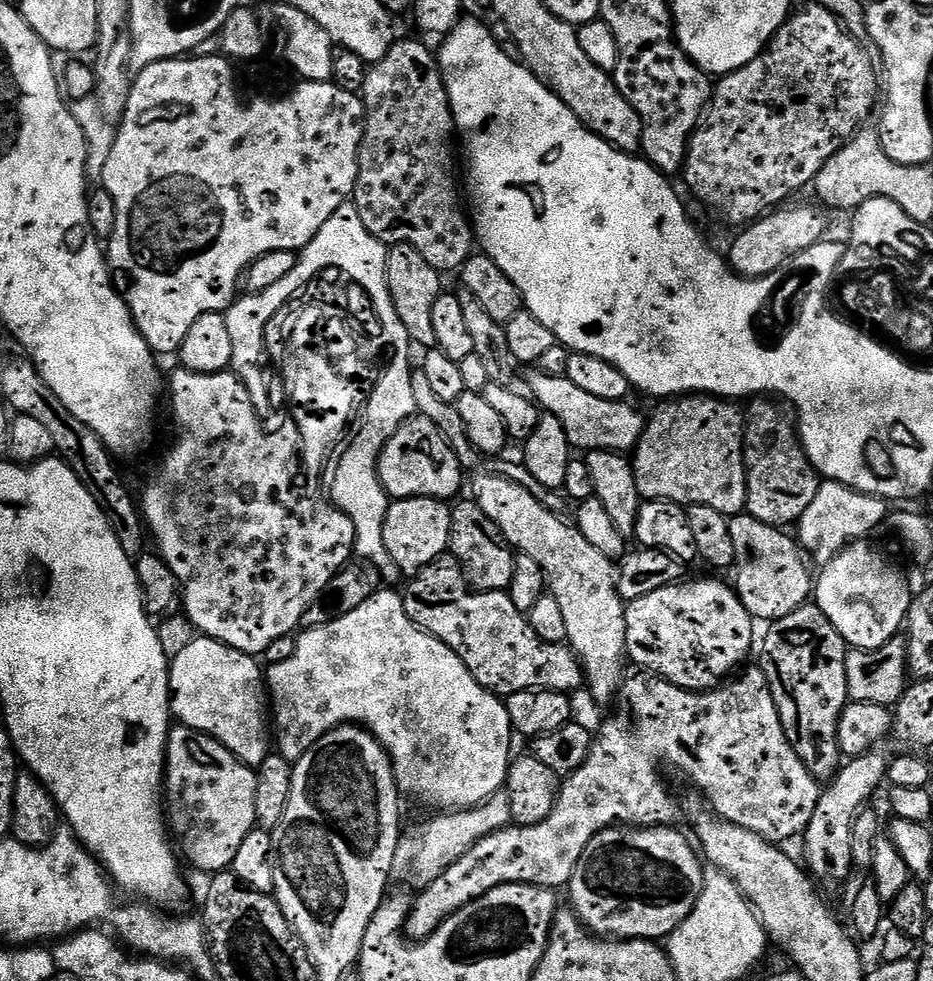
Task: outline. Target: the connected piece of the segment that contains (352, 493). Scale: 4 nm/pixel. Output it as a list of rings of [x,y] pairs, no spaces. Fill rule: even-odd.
[[[377,261],[374,264],[362,264],[362,266],[354,267],[354,275],[364,284],[368,284],[368,292],[372,292],[372,296],[376,296],[376,305],[372,308],[380,308],[380,316],[384,316],[384,324],[388,324],[388,332],[392,332],[392,340],[396,340],[396,353],[394,362],[379,373],[375,386],[368,392],[368,403],[362,408],[364,417],[361,418],[356,433],[354,431],[351,433],[350,439],[339,457],[340,465],[338,465],[339,460],[335,465],[336,496],[334,495],[334,503],[354,522],[355,555],[369,560],[374,567],[380,568],[381,578],[388,583],[385,585],[396,586],[396,583],[402,580],[402,573],[398,565],[390,558],[382,538],[390,497],[384,491],[380,481],[380,451],[386,446],[386,442],[390,442],[390,438],[394,438],[394,434],[407,420],[411,420],[413,416],[417,415],[411,385],[414,364],[408,361],[408,355],[414,351],[414,348],[406,334],[406,326],[402,326],[402,318],[398,318],[398,310],[394,310],[394,302],[390,298],[384,268]]]

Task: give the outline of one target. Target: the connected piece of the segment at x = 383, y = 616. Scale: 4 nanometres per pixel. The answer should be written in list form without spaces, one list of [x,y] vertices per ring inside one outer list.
[[[380,590],[373,591],[370,598],[366,598],[366,602],[362,602],[362,606],[358,606],[358,610],[350,610],[346,614],[336,617],[336,619],[329,622],[329,624],[319,624],[317,628],[304,628],[303,631],[296,636],[296,645],[294,646],[294,654],[290,654],[290,658],[286,658],[286,662],[278,662],[271,665],[266,672],[266,691],[270,697],[270,716],[274,721],[274,744],[278,747],[279,755],[284,756],[293,762],[300,760],[302,754],[306,754],[306,750],[310,750],[310,746],[314,746],[318,742],[318,738],[322,738],[330,730],[334,730],[343,724],[359,724],[368,729],[377,741],[388,751],[388,756],[392,759],[392,769],[396,775],[396,785],[400,787],[401,793],[405,797],[408,796],[412,800],[417,800],[424,808],[437,808],[434,809],[437,813],[452,813],[457,810],[465,810],[477,808],[487,802],[496,792],[501,791],[508,782],[508,765],[514,759],[514,751],[512,752],[512,740],[514,741],[514,733],[512,730],[512,723],[510,722],[510,714],[508,713],[507,703],[501,697],[497,696],[495,692],[487,692],[470,674],[470,670],[462,662],[462,658],[458,658],[458,654],[454,654],[454,650],[450,650],[450,646],[443,644],[438,638],[434,638],[429,632],[423,632],[417,624],[406,614],[406,606],[404,605],[404,597],[399,591],[384,590],[388,592],[380,592]]]

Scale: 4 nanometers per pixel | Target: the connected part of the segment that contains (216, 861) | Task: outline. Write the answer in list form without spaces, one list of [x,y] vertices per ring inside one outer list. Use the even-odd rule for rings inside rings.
[[[176,726],[168,733],[168,754],[164,765],[164,787],[166,789],[166,819],[170,825],[171,835],[178,845],[179,851],[182,853],[183,859],[185,856],[198,871],[208,872],[207,874],[215,874],[231,869],[234,857],[236,857],[239,848],[242,846],[242,842],[246,839],[246,834],[250,834],[253,828],[257,827],[256,807],[254,806],[254,798],[256,797],[255,771],[249,765],[241,762],[225,744],[219,744],[213,736],[208,736],[205,732],[199,732],[193,728]]]

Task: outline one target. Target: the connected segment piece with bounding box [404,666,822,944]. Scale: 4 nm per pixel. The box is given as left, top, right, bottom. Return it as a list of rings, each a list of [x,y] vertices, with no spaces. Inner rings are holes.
[[[763,667],[747,668],[723,686],[710,688],[707,692],[679,688],[652,672],[629,671],[620,682],[620,713],[610,717],[601,726],[600,733],[597,731],[593,735],[591,754],[577,772],[571,772],[561,783],[560,797],[554,810],[550,810],[550,818],[538,822],[538,826],[507,826],[494,830],[470,846],[470,850],[439,874],[434,882],[415,893],[416,900],[414,896],[404,923],[405,937],[413,944],[428,940],[438,926],[462,910],[462,906],[490,894],[490,890],[503,884],[563,889],[570,882],[586,846],[590,846],[590,838],[602,830],[617,826],[667,828],[675,825],[676,819],[682,816],[682,808],[668,793],[660,764],[673,764],[682,775],[689,776],[701,788],[699,791],[712,811],[722,819],[766,838],[771,844],[783,845],[784,840],[792,840],[795,836],[797,839],[808,829],[810,818],[814,818],[814,806],[818,806],[822,784],[810,774],[810,770],[806,770],[802,758],[798,758],[794,746],[790,746]]]

